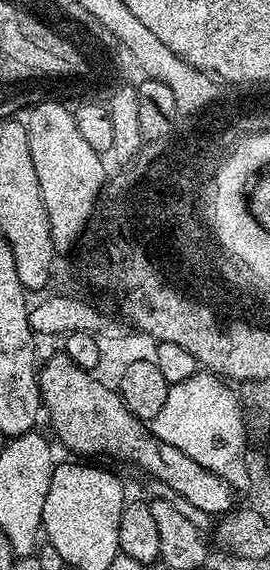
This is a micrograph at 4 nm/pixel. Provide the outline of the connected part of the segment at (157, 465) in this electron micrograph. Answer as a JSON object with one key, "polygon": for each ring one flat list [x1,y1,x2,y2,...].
{"polygon":[[64,354,53,356,49,361,42,363,39,368,39,383,41,386,41,402,44,411,49,411,49,424,53,427,55,435,61,439,61,444,65,448,70,448,73,452,78,452,81,458,97,458,93,456,118,456,121,460,131,460,138,464,149,476,154,476,157,480,169,484,169,488,174,492,174,497,182,496,193,508,198,508,201,512,219,512,225,514,234,507,234,489,230,488,227,481,219,478,211,472,199,466,195,458,187,458,183,450,175,450,175,446,162,444,152,431,147,427,146,421,138,416,133,416,131,410,121,401,120,391,108,388,105,384,100,384,93,377,92,371,75,366,71,358]]}

